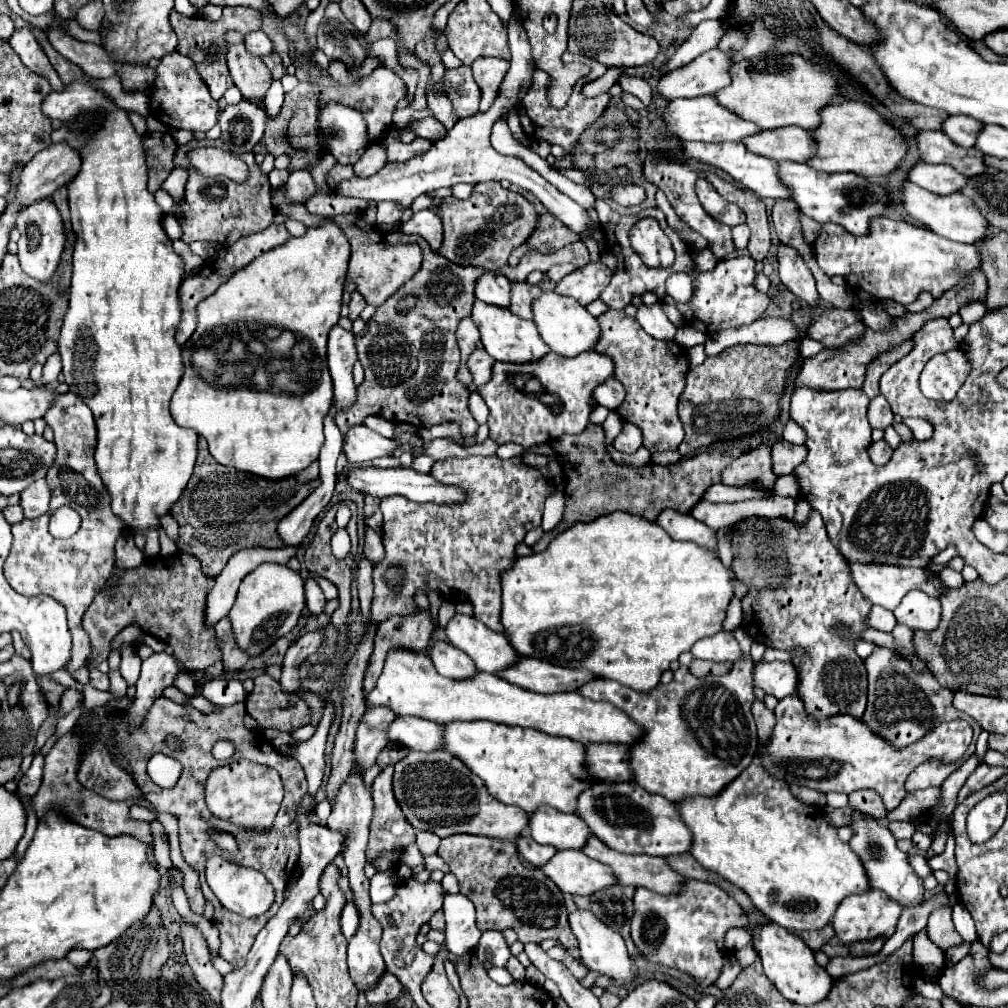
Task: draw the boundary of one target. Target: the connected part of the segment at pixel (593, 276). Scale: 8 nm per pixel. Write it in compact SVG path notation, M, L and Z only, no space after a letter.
M597 261L587 263L585 267L565 275L565 279L557 283L555 291L559 295L575 297L581 305L589 305L601 295L601 291L609 285L609 281L611 281L611 269L605 263Z

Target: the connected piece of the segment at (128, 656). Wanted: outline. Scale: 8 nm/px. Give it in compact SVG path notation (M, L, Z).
M121 647L120 655L121 663L119 669L121 675L127 681L127 685L135 685L137 677L140 675L142 661L131 647Z

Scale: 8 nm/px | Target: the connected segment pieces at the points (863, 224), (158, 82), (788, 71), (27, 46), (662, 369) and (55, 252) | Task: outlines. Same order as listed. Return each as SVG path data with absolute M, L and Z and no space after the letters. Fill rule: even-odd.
M779 161L777 175L789 189L791 201L797 203L803 215L815 219L817 223L827 223L827 221L839 223L853 235L865 235L869 219L881 217L889 201L887 191L879 183L873 183L871 179L865 179L855 173L823 173L809 169L803 163Z
M169 53L161 57L155 69L155 83L149 93L149 111L157 117L163 125L171 129L187 129L187 131L209 131L217 123L219 103L211 97L205 81L201 81L199 73L195 71L193 61L183 57L181 53Z
M757 55L751 59L743 59L739 63L733 63L729 67L731 85L725 89L719 89L713 93L721 105L737 113L741 119L755 123L761 129L777 129L787 125L797 125L803 129L815 129L819 125L819 109L827 105L827 101L835 95L839 95L839 85L835 77L821 67L813 67L813 63L805 61L799 55Z
M23 27L23 29L15 29L11 39L9 39L9 45L15 49L15 53L21 57L21 61L31 69L35 71L37 75L45 77L49 83L51 83L51 89L53 91L61 91L65 85L63 81L59 79L57 71L53 69L53 65L49 63L47 55L43 53L43 49L39 47L37 39L33 37L33 33L29 31L29 27Z
M605 311L597 317L601 325L601 337L595 345L595 351L605 353L615 363L615 379L625 387L625 401L617 409L617 415L637 425L643 431L643 447L651 453L677 451L683 441L683 425L677 415L677 401L685 387L685 373L689 365L685 361L685 349L677 343L665 343L649 337L641 325L627 317L625 311ZM645 409L645 417L635 417Z
M47 197L41 201L33 201L33 205L27 205L25 209L21 209L21 213L17 213L17 229L21 233L21 239L17 241L19 245L17 255L19 255L23 271L39 281L49 281L57 269L57 263L65 247L65 231L63 231L61 213L55 207L53 199Z

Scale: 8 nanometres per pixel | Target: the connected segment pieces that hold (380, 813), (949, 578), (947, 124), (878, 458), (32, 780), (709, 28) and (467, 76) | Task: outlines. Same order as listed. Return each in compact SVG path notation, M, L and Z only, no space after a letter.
M393 765L383 769L371 785L373 793L373 819L371 819L371 833L367 845L367 861L375 863L375 859L383 851L393 851L397 847L407 847L415 843L415 829L405 819L401 807L397 805L391 789Z
M943 569L941 573L939 573L939 577L941 577L941 583L945 583L947 587L961 587L963 585L963 577L961 577L961 573L959 571L953 571L953 569Z
M947 117L941 123L941 131L951 141L957 141L957 145L961 145L961 147L973 147L975 137L981 131L981 127L983 127L983 123L979 123L973 117Z
M883 439L881 441L873 441L869 445L869 457L877 465L885 465L891 459L891 455L893 455L893 449Z
M35 755L29 771L21 777L21 781L17 785L19 793L29 795L29 797L35 795L37 789L39 789L39 785L41 785L41 777L43 777L43 755Z
M701 21L697 27L693 27L691 35L679 45L679 49L673 53L673 57L667 61L663 71L673 71L681 65L687 65L691 59L699 57L703 51L714 49L727 31L721 21Z
M459 67L459 69L447 69L443 91L453 101L453 109L459 113L459 117L469 117L479 111L479 87L473 81L471 67Z

